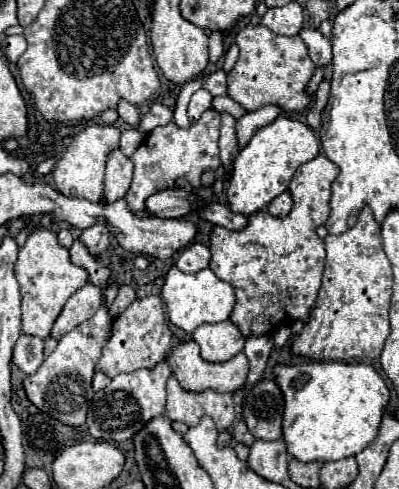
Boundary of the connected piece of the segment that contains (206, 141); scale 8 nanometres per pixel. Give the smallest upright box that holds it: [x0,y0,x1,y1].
[125,108,221,212]

